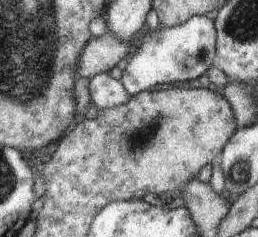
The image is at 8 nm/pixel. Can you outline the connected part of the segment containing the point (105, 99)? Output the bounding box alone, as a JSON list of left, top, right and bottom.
[88,73,130,109]

